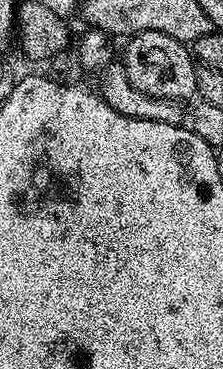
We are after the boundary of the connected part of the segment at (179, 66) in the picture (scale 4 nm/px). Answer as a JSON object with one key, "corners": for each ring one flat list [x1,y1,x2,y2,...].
{"corners":[[147,32,137,33,126,41,127,49,123,52,121,63,129,82,137,86,137,90,144,91,153,98,178,100,187,102,190,96,196,95,195,70,196,61,186,43,177,41,167,34]]}

